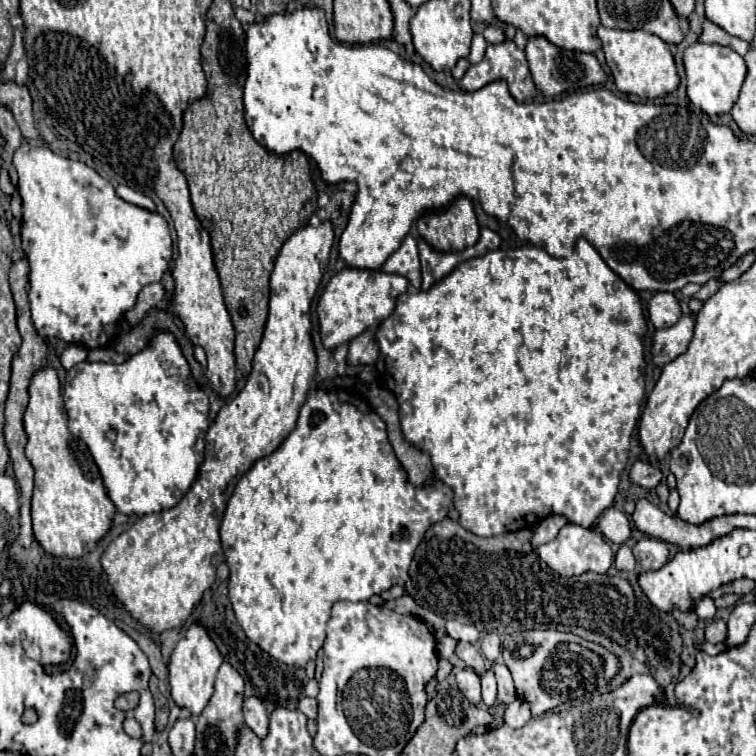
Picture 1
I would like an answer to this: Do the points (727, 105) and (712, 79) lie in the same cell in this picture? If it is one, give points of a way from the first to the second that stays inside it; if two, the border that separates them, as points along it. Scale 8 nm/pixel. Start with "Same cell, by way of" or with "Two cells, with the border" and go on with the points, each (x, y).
Same cell, by way of (726, 100)

